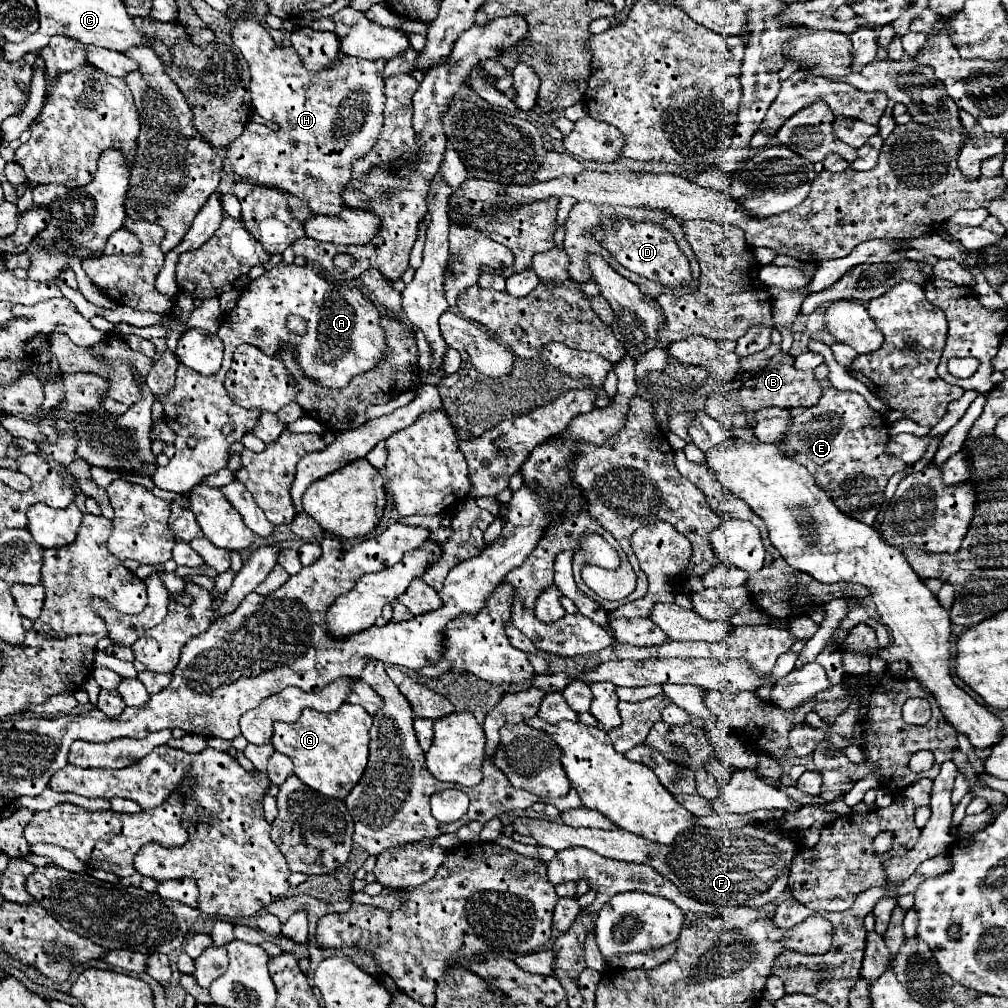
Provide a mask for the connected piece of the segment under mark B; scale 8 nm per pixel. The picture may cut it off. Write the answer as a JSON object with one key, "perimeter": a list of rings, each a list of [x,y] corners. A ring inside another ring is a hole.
{"perimeter":[[[770,345],[766,351],[742,357],[738,373],[730,383],[730,389],[720,395],[710,395],[706,399],[706,413],[722,423],[728,433],[734,433],[734,417],[736,413],[746,415],[746,427],[754,429],[756,425],[756,411],[764,407],[780,407],[780,409],[794,409],[794,407],[814,407],[822,397],[822,385],[814,377],[814,371],[796,371],[794,357],[784,353],[780,345]],[[770,353],[774,353],[770,357]]]}

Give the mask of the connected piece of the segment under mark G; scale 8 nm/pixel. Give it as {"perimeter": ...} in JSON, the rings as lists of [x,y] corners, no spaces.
{"perimeter":[[[342,703],[342,707],[334,713],[304,709],[300,719],[292,725],[274,723],[272,747],[292,759],[294,775],[304,785],[326,797],[344,799],[344,795],[352,791],[352,787],[360,781],[360,775],[366,769],[370,725],[372,717],[360,705]]]}

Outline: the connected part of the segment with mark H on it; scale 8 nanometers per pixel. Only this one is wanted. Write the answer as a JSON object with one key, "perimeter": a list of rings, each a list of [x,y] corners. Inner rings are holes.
{"perimeter":[[[246,9],[238,15],[238,21],[234,29],[230,31],[234,45],[242,51],[248,69],[250,69],[250,93],[252,103],[258,115],[252,115],[254,123],[272,123],[276,121],[280,125],[280,131],[276,123],[272,123],[270,133],[244,133],[246,145],[232,145],[228,147],[228,161],[232,169],[254,183],[266,183],[270,187],[282,187],[282,191],[298,197],[304,201],[314,213],[318,215],[338,215],[342,211],[344,199],[342,189],[350,181],[350,169],[352,163],[360,157],[364,157],[376,143],[384,117],[384,65],[386,59],[366,61],[356,57],[344,57],[336,65],[332,65],[328,71],[320,73],[308,73],[304,71],[304,65],[300,65],[300,57],[292,47],[280,47],[274,43],[270,33],[260,25],[256,15]]]}

